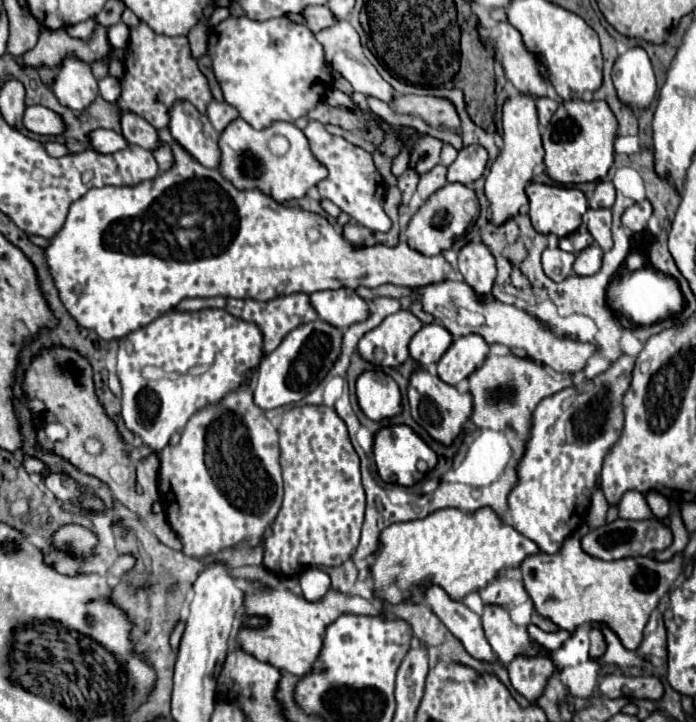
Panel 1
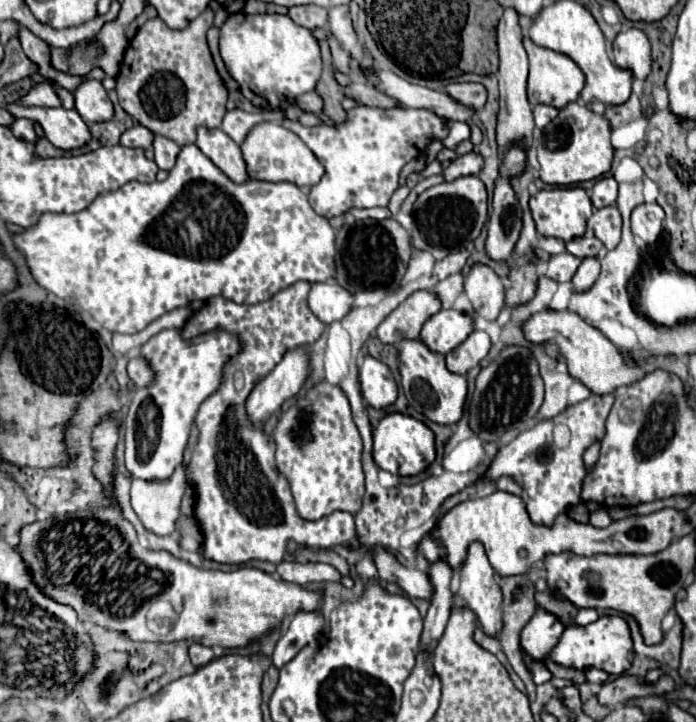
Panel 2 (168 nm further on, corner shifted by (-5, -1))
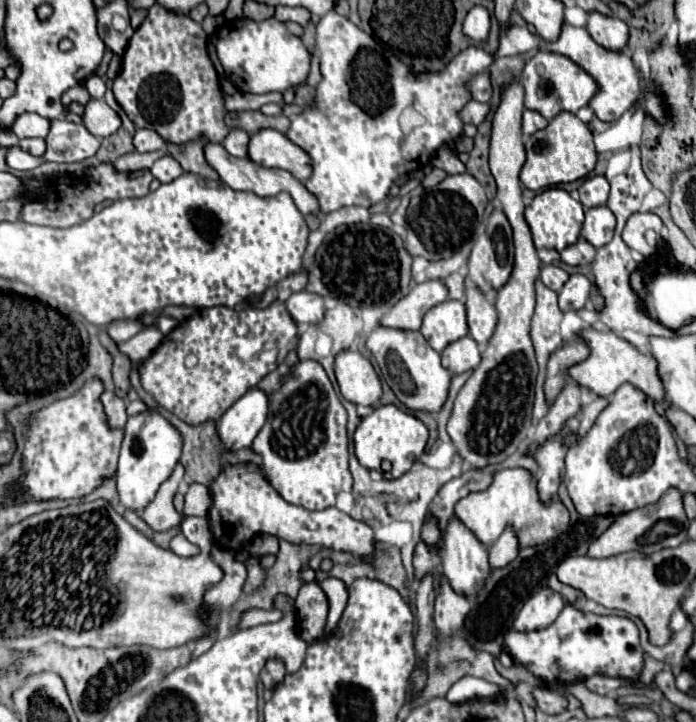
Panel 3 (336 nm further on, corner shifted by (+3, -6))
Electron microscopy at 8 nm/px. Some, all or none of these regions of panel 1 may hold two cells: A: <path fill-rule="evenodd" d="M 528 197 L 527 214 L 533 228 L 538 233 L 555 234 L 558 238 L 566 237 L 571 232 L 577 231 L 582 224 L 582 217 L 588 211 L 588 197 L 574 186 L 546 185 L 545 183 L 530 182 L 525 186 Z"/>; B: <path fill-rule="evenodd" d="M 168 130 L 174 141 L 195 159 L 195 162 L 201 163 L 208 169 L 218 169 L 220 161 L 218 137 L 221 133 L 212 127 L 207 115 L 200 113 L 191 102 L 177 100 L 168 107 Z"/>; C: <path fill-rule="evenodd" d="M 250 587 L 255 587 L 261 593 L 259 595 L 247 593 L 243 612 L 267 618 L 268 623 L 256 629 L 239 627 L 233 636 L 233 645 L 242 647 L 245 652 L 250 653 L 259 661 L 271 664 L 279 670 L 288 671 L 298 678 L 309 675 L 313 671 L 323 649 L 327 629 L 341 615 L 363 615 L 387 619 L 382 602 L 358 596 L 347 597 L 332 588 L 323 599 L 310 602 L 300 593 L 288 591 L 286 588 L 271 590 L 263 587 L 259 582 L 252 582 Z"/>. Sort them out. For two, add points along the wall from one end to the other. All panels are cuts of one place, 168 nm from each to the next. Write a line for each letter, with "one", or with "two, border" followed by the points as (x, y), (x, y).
A: one
B: one
C: one

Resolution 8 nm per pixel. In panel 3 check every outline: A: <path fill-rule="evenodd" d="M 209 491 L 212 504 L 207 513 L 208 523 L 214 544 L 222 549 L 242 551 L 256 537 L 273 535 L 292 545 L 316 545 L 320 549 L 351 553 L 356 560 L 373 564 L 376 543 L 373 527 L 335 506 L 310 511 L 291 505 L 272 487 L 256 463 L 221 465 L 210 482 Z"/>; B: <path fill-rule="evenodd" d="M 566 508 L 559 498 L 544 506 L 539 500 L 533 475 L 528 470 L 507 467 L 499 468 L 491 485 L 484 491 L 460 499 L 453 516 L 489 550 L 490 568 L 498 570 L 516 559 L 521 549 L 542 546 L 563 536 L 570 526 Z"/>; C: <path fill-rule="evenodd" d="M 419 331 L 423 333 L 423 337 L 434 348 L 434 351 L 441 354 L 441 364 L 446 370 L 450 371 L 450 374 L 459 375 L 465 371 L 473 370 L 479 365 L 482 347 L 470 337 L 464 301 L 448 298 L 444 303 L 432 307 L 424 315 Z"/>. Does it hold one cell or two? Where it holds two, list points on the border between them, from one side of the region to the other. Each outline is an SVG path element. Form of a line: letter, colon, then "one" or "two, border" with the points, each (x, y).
A: one
B: two, border (522, 548), (518, 545), (513, 531), (508, 527), (491, 545), (489, 550)
C: two, border (469, 334), (465, 334), (450, 342), (441, 351), (441, 354)

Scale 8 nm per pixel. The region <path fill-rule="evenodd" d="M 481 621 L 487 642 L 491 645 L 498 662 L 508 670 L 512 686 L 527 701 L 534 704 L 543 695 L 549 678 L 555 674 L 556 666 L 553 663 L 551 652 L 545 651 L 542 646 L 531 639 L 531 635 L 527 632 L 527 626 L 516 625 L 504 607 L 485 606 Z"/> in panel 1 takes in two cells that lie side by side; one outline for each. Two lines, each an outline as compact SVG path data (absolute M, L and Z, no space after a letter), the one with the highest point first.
M485 606L481 616L487 642L491 645L498 662L506 669L515 658L535 658L544 654L552 658L551 652L531 639L527 626L516 625L504 607Z
M541 654L535 658L515 658L507 670L514 689L534 704L543 695L549 678L555 674L556 666L552 658Z

